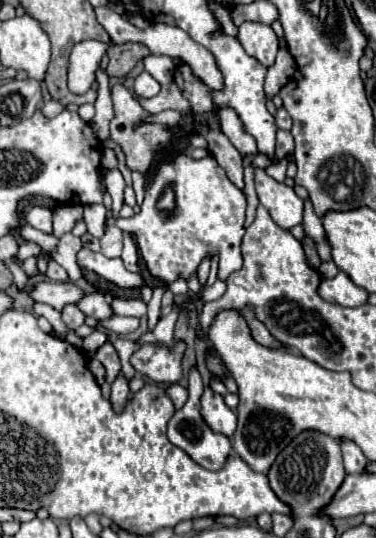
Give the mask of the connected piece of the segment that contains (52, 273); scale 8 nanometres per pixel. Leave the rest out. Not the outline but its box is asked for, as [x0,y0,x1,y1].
[42,259,68,281]

